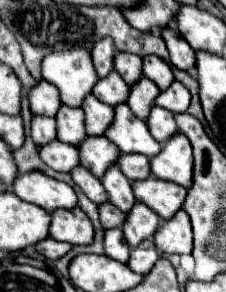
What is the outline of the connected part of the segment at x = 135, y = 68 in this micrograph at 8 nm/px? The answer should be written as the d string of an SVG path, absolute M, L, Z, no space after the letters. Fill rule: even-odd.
M115 53L115 69L127 85L133 85L141 77L141 57L133 53Z

